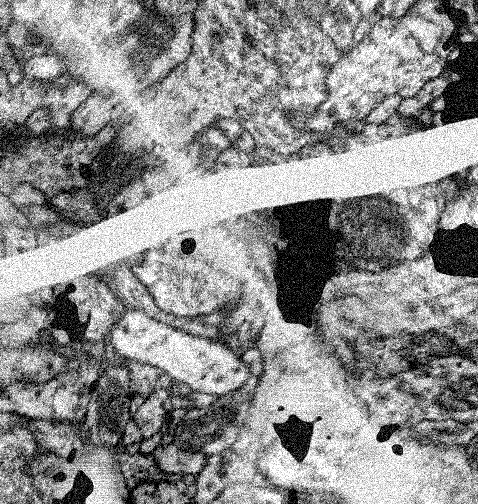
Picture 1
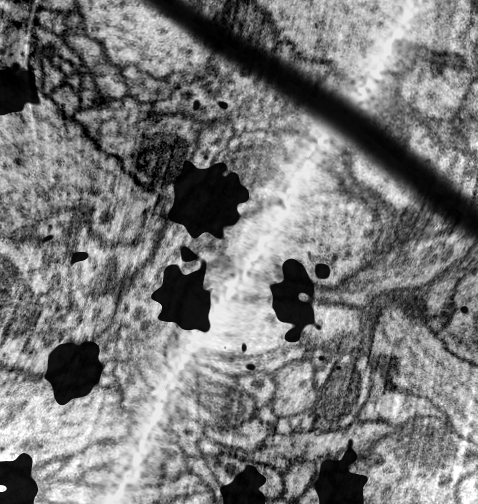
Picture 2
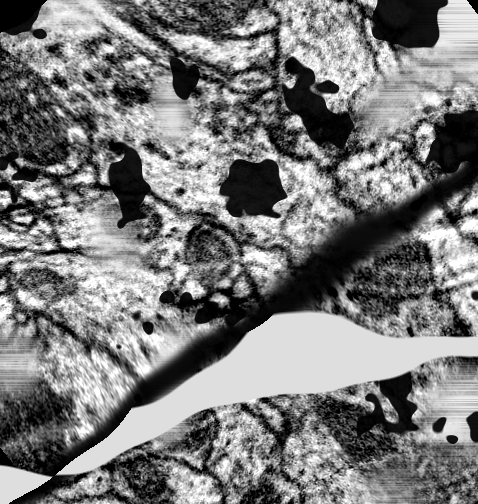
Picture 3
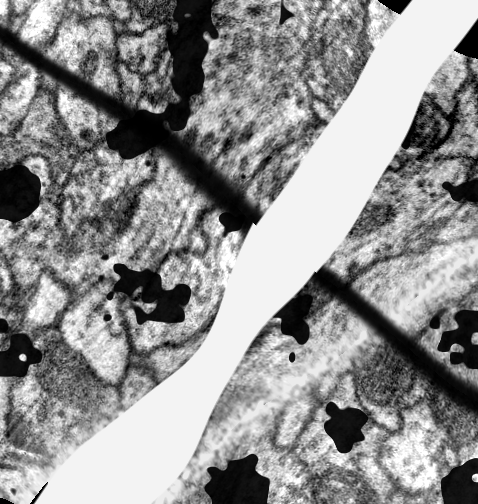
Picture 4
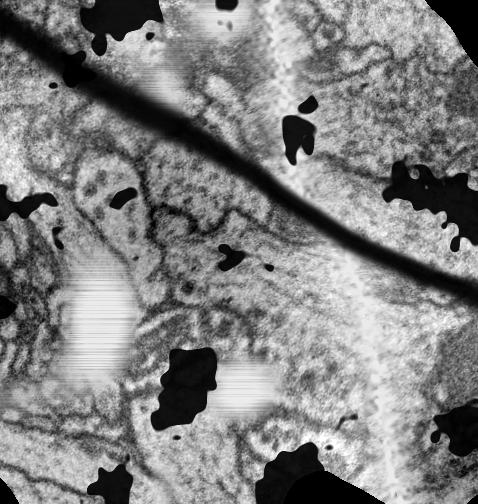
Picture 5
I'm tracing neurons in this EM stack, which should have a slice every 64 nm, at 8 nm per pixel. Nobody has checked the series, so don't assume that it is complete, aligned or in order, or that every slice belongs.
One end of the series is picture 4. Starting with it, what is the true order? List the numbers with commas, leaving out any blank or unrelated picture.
4, 3, 5, 1, 2

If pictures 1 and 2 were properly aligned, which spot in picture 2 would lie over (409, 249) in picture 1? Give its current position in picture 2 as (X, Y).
(123, 164)

